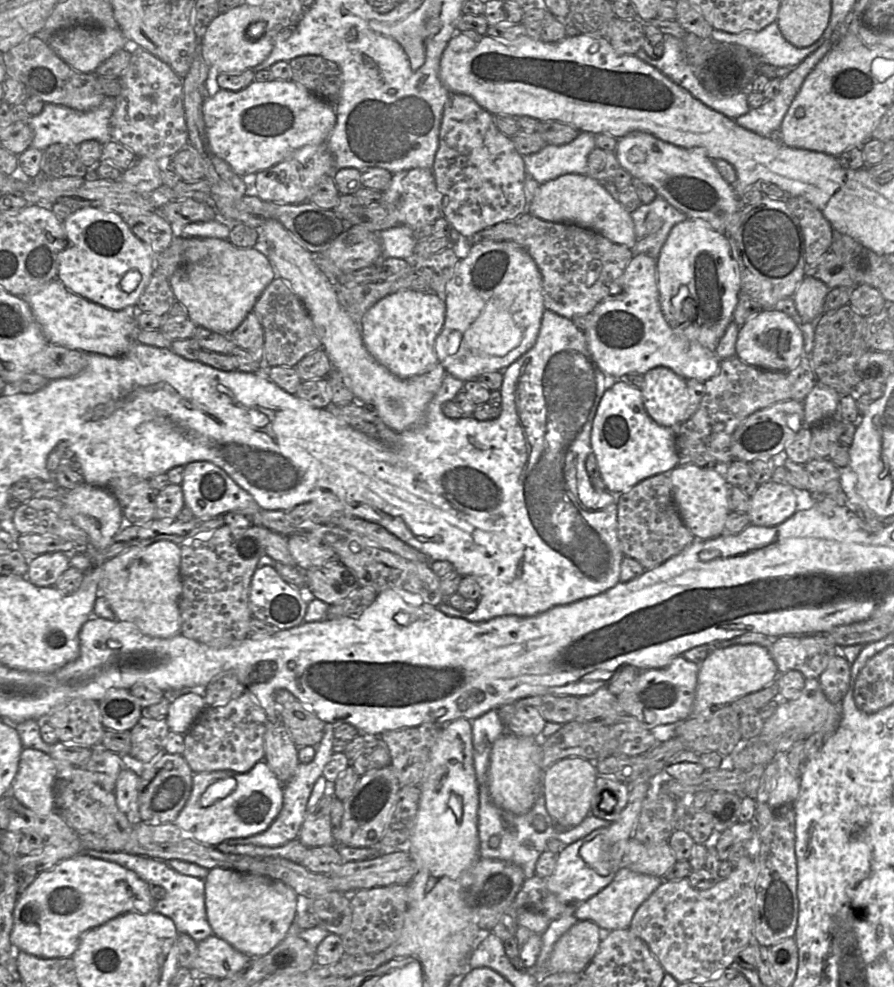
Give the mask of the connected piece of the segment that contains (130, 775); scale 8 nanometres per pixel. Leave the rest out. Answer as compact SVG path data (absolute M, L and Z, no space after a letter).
M125 767L118 775L114 790L117 807L127 816L132 825L142 821L138 807L139 782L139 774Z

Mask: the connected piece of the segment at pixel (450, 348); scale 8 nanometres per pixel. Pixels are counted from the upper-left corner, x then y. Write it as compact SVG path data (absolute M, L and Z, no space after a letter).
M514 242L475 243L446 284L444 302L445 322L435 341L438 363L457 379L475 380L486 372L503 372L536 343L545 310L542 275L529 253Z

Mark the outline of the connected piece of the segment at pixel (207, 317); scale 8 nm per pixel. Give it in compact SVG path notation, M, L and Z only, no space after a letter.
M184 238L183 264L170 277L175 300L187 310L188 318L212 332L230 335L275 278L268 258L252 248L238 248L228 240Z

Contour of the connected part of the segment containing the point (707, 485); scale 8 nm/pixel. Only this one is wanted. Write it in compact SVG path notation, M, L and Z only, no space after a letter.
M677 465L669 473L675 507L695 540L708 540L722 535L730 513L730 486L723 471L703 470L696 466Z

